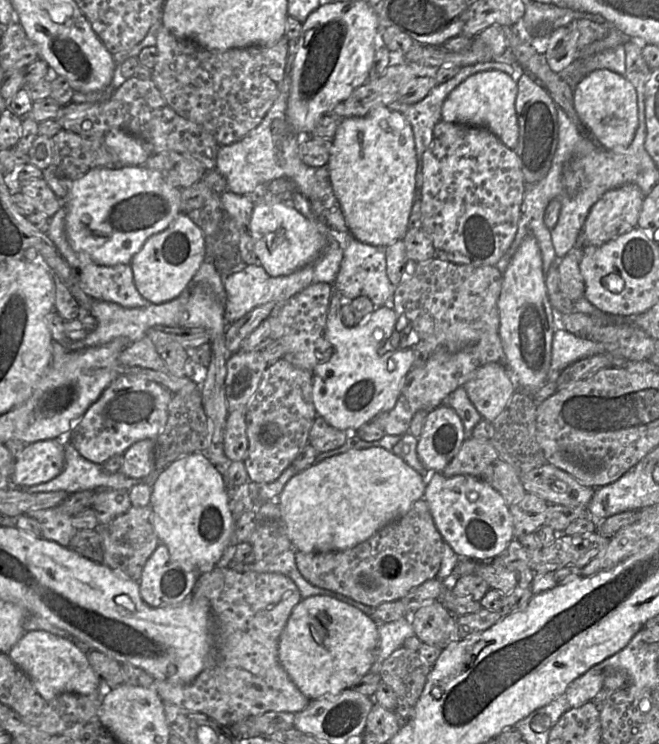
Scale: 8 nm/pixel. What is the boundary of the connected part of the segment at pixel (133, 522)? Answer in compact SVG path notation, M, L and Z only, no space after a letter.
M150 505L131 506L109 524L99 525L97 529L102 538L103 563L112 570L121 572L132 580L139 581L145 563L160 543L153 528Z

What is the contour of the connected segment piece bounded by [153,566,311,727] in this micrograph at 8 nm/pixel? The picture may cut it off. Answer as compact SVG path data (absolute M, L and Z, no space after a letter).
M214 567L200 573L193 593L208 599L212 615L212 653L209 665L190 683L155 681L153 688L164 703L203 713L217 724L228 727L250 716L266 712L301 712L311 702L294 684L278 659L279 637L294 607L302 597L296 584L280 573L237 572Z

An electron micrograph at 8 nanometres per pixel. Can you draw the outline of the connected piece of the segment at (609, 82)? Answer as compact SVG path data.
M608 69L592 71L575 87L573 102L579 121L604 149L624 149L632 142L638 127L638 102L634 86L624 75Z

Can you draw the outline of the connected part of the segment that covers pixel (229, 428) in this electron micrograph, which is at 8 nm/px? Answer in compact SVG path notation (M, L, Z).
M245 411L228 412L223 436L224 453L231 461L244 461L248 448Z

